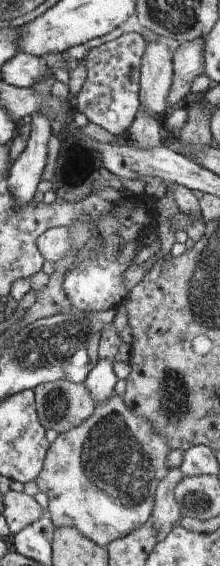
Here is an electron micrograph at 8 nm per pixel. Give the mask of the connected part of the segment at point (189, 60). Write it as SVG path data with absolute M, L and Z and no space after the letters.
M204 36L181 42L172 57L173 82L168 94L168 106L182 106L183 98L191 92L192 81L204 73Z

